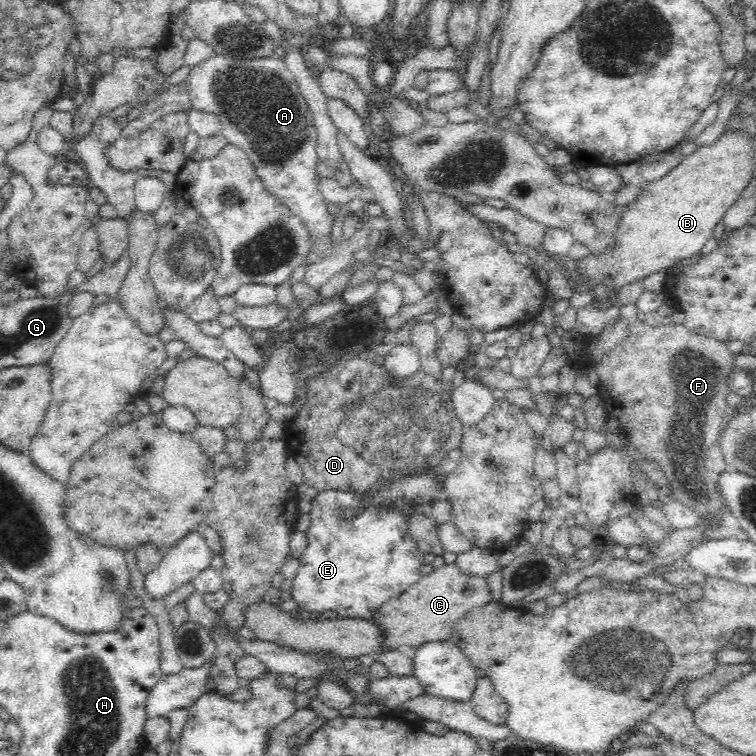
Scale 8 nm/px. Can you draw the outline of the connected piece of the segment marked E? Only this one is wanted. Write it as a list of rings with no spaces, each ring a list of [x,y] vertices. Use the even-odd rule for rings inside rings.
[[[436,471],[414,472],[394,480],[376,482],[364,496],[353,490],[322,490],[311,500],[311,526],[304,532],[308,547],[299,557],[300,566],[292,579],[291,598],[306,612],[336,610],[340,618],[372,619],[378,609],[393,596],[402,594],[422,576],[423,552],[410,537],[407,520],[426,502],[446,499],[442,483],[438,483]],[[336,508],[361,508],[362,512],[351,519],[338,515]]]

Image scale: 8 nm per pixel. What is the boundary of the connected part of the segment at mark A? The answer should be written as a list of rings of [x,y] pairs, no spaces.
[[[214,54],[209,60],[192,67],[185,82],[191,108],[219,117],[222,123],[220,133],[224,135],[228,143],[241,148],[246,153],[263,187],[304,223],[306,230],[313,238],[312,250],[306,253],[304,263],[312,265],[332,256],[335,250],[330,243],[333,216],[328,211],[327,200],[316,185],[318,184],[316,163],[319,162],[319,158],[315,118],[295,76],[288,70],[281,56],[246,60]]]

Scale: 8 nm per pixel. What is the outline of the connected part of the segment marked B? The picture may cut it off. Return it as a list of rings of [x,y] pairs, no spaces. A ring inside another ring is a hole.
[[[742,129],[726,131],[711,145],[700,145],[690,156],[680,161],[670,172],[658,180],[648,181],[636,200],[626,206],[620,215],[618,230],[614,234],[614,244],[610,249],[598,255],[590,253],[577,261],[577,268],[583,280],[589,284],[602,284],[610,290],[619,291],[634,280],[643,280],[652,273],[666,272],[669,267],[679,266],[684,259],[690,259],[700,253],[724,213],[738,200],[738,196],[748,186],[755,171],[754,140]]]

